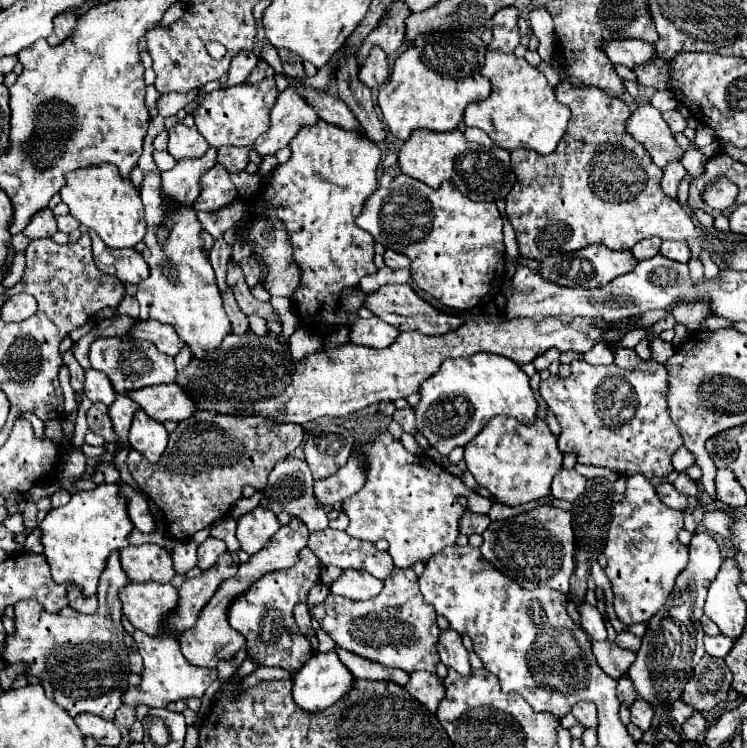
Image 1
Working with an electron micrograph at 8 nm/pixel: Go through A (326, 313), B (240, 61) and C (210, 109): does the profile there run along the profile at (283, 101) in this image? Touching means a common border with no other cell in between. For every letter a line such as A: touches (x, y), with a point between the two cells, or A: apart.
A: touches (301, 128)
B: apart
C: touches (269, 119)

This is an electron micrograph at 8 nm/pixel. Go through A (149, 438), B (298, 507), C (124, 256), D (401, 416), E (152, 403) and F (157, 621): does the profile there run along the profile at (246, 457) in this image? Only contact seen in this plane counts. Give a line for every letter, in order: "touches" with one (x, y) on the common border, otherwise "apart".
A: touches (146, 457)
B: touches (272, 469)
C: apart
D: apart
E: touches (189, 416)
F: apart

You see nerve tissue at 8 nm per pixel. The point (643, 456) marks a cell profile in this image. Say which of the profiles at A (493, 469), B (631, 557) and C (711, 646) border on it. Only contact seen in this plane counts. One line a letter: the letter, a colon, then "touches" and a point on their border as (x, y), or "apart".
A: touches (558, 446)
B: touches (639, 473)
C: apart

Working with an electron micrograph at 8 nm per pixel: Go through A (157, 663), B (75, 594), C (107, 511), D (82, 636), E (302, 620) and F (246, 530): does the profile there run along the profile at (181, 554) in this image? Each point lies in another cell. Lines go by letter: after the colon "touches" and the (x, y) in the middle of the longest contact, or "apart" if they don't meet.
A: apart
B: apart
C: apart
D: apart
E: apart
F: apart

